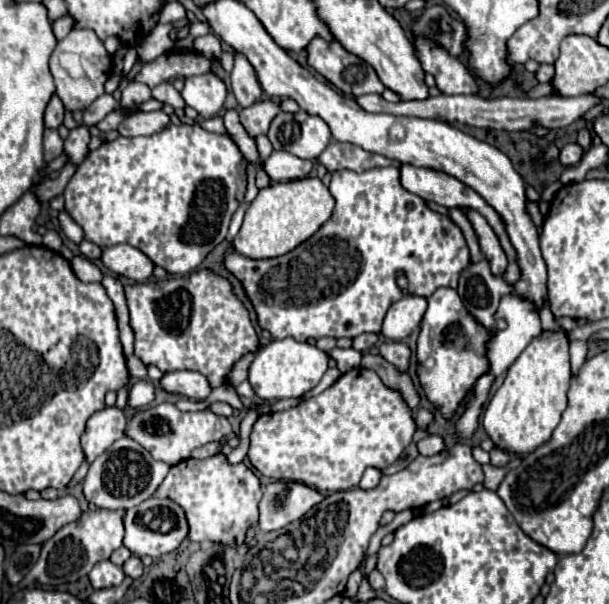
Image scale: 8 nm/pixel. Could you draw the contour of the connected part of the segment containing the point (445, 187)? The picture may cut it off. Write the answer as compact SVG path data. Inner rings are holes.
M402 164L402 166L400 166L400 182L402 182L402 186L404 186L408 192L412 192L412 194L416 194L416 196L420 196L420 198L424 198L424 200L432 200L432 202L436 202L436 204L442 204L442 206L446 206L446 208L462 208L462 206L464 206L464 208L474 208L474 210L478 210L478 212L490 222L490 226L494 228L494 232L498 232L500 242L502 242L502 246L504 246L504 250L506 250L506 254L508 254L510 266L508 266L508 270L506 270L506 274L504 274L504 280L510 282L510 284L514 284L514 282L520 278L520 270L518 270L516 258L514 258L514 248L510 246L510 240L506 238L506 230L504 230L504 226L502 226L502 220L498 218L498 214L486 204L486 200L484 200L478 192L474 192L472 188L468 188L464 182L458 182L458 178L450 178L450 174L442 174L440 170L430 170L430 168L422 168L422 166L406 166L406 164Z

